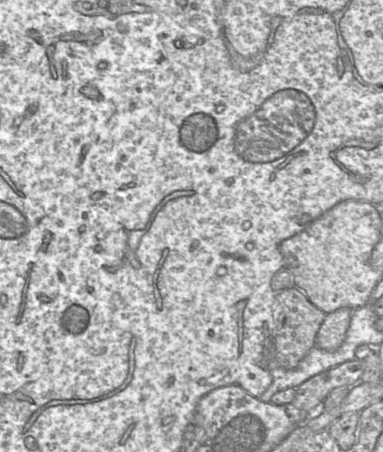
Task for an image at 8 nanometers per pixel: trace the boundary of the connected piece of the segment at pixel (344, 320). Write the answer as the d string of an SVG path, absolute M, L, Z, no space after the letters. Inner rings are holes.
M342 307L326 314L316 335L316 346L327 352L334 352L346 338L354 309Z

